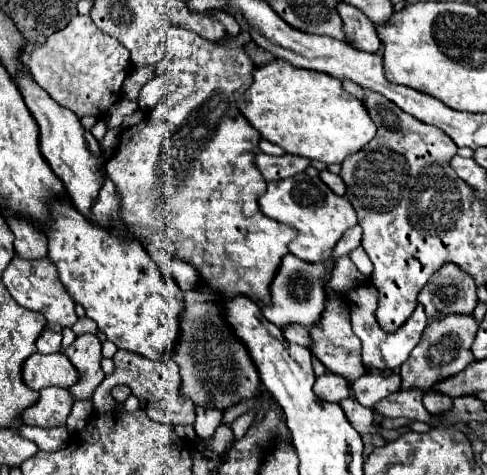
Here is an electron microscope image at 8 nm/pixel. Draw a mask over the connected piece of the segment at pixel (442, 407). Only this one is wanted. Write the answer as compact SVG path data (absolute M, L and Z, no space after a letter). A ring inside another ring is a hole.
M432 388L432 390L428 390L428 392L424 394L422 404L424 404L424 408L426 408L430 414L442 414L442 412L446 412L448 408L452 408L452 398Z

